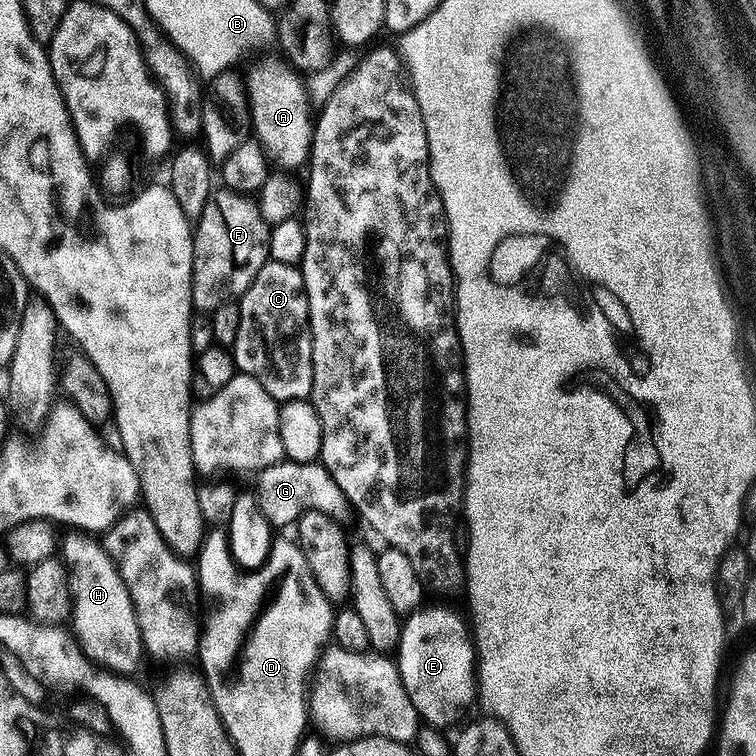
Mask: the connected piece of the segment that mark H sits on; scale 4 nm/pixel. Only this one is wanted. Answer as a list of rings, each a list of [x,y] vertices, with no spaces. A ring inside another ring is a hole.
[[[72,530],[69,536],[62,540],[62,559],[68,570],[68,584],[72,587],[72,614],[70,628],[84,655],[99,667],[117,674],[132,674],[132,671],[140,664],[140,656],[145,655],[144,643],[140,640],[140,627],[136,621],[136,611],[132,605],[130,594],[120,577],[120,569],[116,561],[111,560],[104,551],[103,543],[96,544],[91,535],[81,534]]]

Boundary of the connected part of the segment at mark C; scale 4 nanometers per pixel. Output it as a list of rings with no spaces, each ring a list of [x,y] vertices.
[[[269,259],[258,270],[252,284],[239,297],[241,322],[235,344],[230,348],[232,359],[243,375],[262,382],[277,402],[308,400],[312,395],[312,331],[308,328],[308,296],[304,293],[304,274],[297,265]]]

